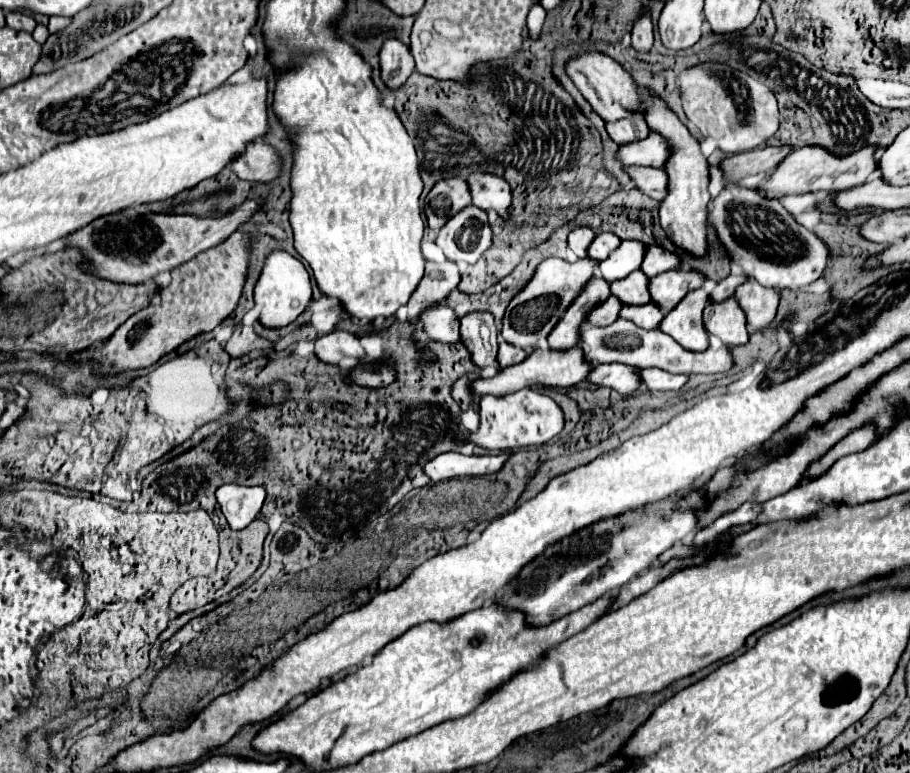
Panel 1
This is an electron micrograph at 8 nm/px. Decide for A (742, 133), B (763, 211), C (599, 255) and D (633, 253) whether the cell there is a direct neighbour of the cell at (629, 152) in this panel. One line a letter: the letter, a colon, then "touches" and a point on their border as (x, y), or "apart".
A: apart
B: apart
C: apart
D: apart

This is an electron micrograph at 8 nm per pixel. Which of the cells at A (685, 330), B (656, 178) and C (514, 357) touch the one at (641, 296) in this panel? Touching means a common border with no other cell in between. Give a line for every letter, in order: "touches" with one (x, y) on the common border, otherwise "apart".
A: apart
B: apart
C: apart

